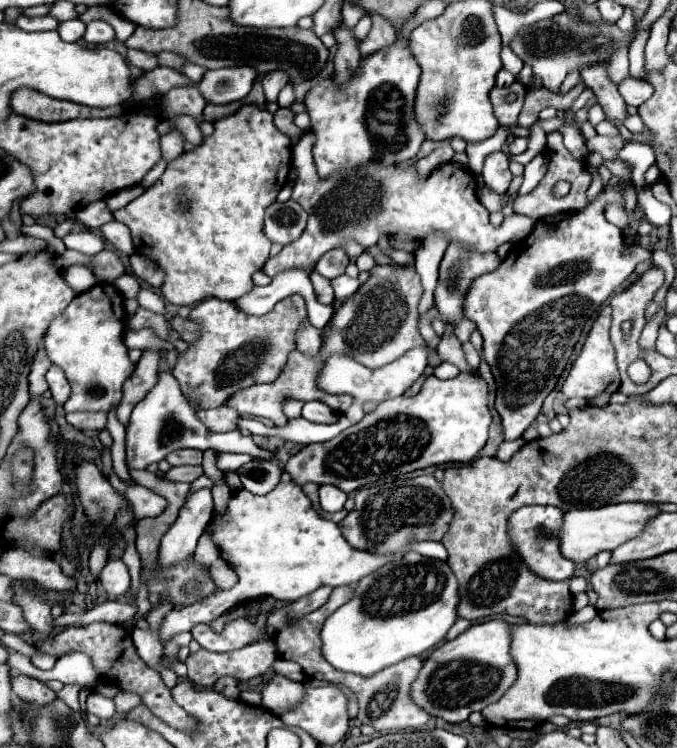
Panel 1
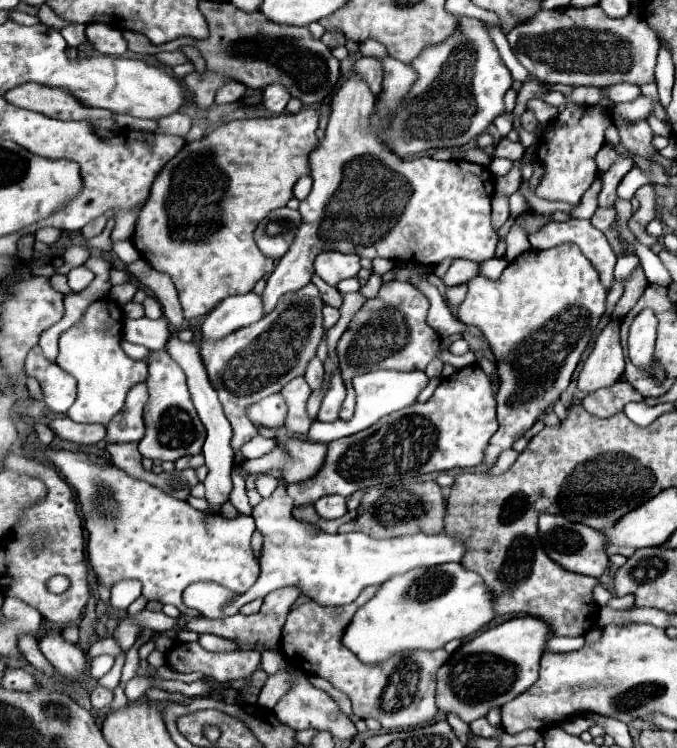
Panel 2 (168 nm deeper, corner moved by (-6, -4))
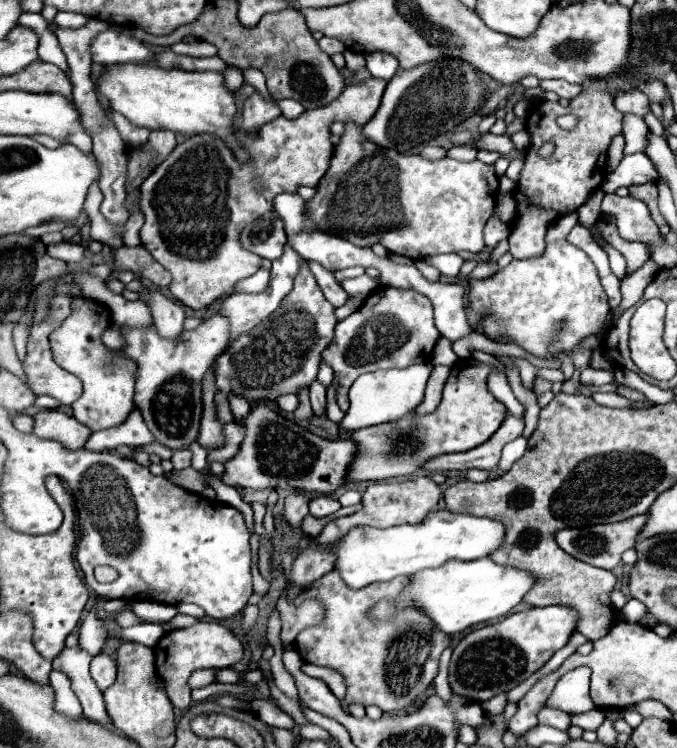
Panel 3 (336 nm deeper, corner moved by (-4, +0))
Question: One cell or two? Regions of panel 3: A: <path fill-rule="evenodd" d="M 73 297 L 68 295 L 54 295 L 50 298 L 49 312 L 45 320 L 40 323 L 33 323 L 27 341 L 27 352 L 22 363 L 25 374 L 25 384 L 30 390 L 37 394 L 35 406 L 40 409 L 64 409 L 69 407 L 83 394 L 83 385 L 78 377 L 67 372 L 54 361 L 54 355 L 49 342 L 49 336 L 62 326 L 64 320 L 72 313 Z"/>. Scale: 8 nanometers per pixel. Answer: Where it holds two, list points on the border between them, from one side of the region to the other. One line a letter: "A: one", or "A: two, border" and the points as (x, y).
A: two, border (37, 395), (44, 394), (53, 397), (64, 407)

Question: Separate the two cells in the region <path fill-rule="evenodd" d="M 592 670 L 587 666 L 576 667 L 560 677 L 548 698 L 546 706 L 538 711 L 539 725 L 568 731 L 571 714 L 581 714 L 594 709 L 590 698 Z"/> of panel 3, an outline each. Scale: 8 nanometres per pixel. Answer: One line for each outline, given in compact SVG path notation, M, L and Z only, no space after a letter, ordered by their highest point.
M587 666L576 667L560 677L556 687L548 698L546 706L567 712L581 714L594 709L590 698L592 670Z
M547 706L542 707L537 714L539 725L546 725L563 731L568 731L571 725L570 716L571 714L567 714L567 712Z

